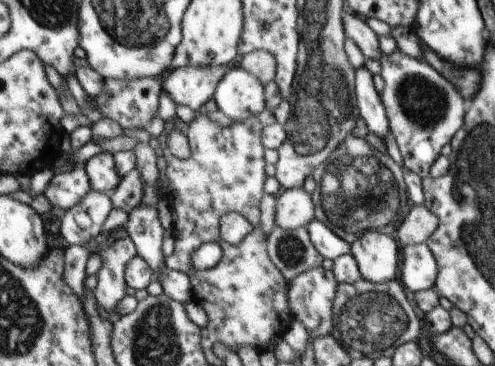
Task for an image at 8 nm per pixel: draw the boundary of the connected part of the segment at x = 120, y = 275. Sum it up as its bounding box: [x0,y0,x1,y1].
[95,236,140,320]

